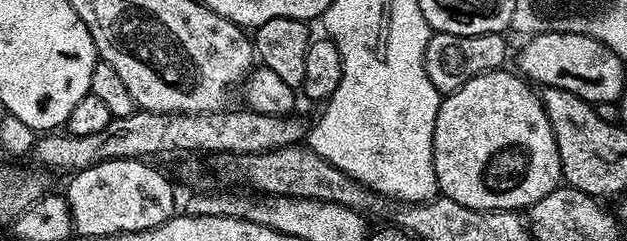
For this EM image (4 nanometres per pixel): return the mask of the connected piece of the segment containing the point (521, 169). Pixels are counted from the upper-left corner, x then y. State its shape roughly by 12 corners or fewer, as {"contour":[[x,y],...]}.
{"contour":[[503,67],[445,94],[443,197],[526,211],[563,180],[535,86]]}

